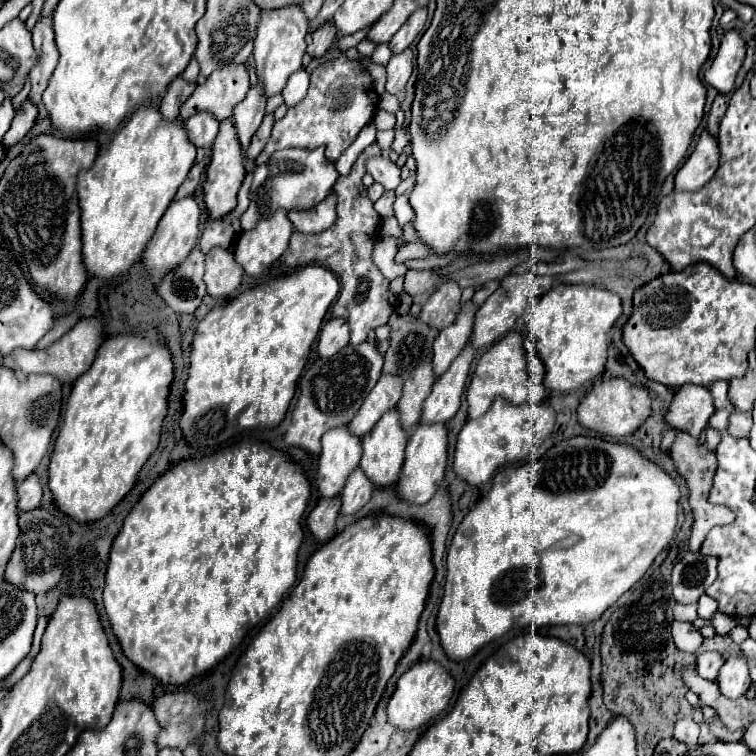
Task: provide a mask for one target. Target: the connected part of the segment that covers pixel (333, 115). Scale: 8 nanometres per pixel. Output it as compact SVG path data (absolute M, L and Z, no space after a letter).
M337 59L325 67L317 65L311 71L311 85L301 103L291 107L287 115L273 125L271 139L255 159L257 165L263 165L275 151L299 147L299 149L317 149L325 145L327 159L337 161L339 155L355 141L357 133L373 119L377 109L379 95L373 89L369 73L349 59Z

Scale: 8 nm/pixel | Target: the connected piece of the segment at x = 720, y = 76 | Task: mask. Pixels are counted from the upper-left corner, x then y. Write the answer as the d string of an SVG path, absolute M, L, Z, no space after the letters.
M729 31L721 39L721 47L711 67L705 71L705 83L715 87L719 93L731 93L735 89L737 73L745 59L745 41L737 31Z

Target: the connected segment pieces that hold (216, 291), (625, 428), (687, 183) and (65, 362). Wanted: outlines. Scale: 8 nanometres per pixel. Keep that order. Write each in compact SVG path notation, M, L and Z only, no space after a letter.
M213 249L207 253L205 261L205 285L207 293L219 299L229 299L233 291L241 285L243 271L237 267L231 249Z
M607 377L591 387L577 407L577 419L583 427L611 437L633 433L651 415L651 397L643 387L629 383L625 377Z
M703 131L697 139L693 153L687 157L687 161L675 175L675 191L687 193L699 191L703 185L711 181L717 167L719 167L717 141L707 131Z
M87 317L81 319L71 331L67 331L59 341L55 341L47 349L17 349L13 351L13 355L3 359L3 365L19 369L21 373L47 373L57 377L61 383L73 383L79 375L83 375L91 367L103 339L105 335L101 321L95 317Z

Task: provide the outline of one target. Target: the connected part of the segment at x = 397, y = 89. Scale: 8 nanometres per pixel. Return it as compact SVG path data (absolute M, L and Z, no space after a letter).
M411 49L393 55L387 63L387 91L393 95L401 93L405 89L407 79L411 77L411 69L413 69Z

